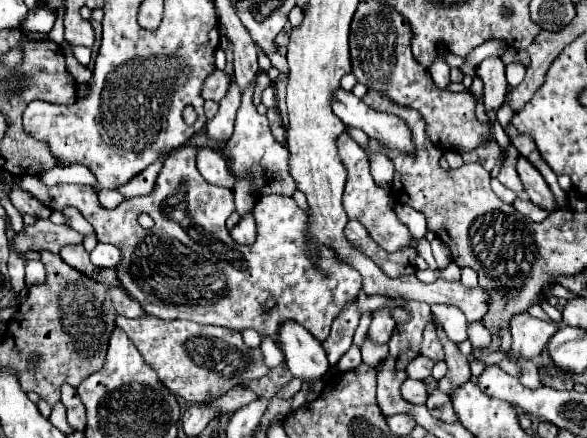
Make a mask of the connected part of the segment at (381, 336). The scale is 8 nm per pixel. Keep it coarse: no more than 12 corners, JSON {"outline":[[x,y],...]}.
{"outline":[[393,306],[375,310],[367,330],[375,344],[387,344],[395,330]]}

